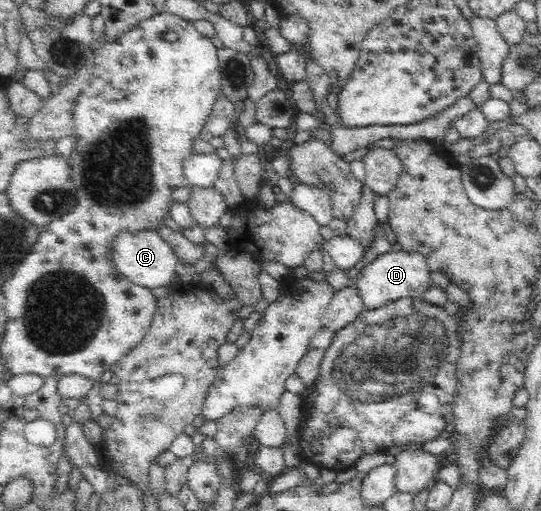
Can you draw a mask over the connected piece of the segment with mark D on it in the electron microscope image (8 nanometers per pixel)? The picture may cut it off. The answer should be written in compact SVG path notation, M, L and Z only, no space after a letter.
M390 250L360 269L359 277L355 279L353 285L363 300L365 310L372 310L390 301L398 300L400 297L410 297L413 301L421 299L431 285L434 285L430 273L427 262L420 253Z

